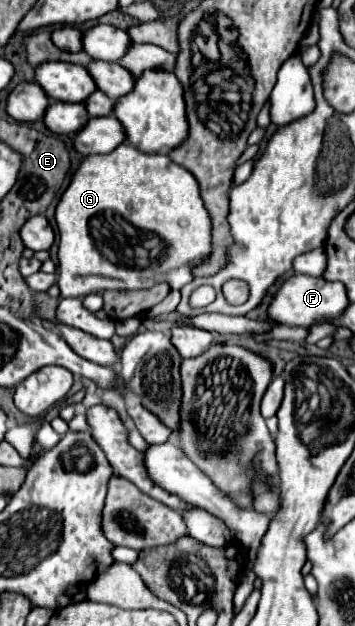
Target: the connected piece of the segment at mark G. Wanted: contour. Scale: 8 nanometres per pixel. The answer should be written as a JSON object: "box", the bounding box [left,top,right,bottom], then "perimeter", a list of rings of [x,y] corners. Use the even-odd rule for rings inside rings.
{"box":[56,143,212,299],"perimeter":[[[130,143],[118,145],[118,149],[108,155],[90,155],[82,161],[72,183],[60,197],[56,223],[60,233],[58,287],[62,299],[102,291],[150,289],[158,283],[168,283],[170,289],[182,289],[194,279],[192,269],[204,263],[212,253],[210,213],[200,197],[194,175],[168,159],[168,155],[146,155]]]}

